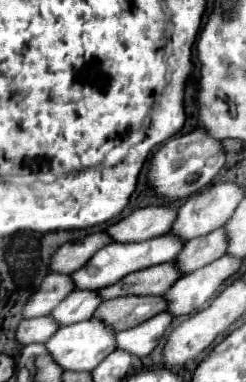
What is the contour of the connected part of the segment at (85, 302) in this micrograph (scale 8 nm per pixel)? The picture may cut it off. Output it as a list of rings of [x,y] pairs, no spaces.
[[[73,291],[57,305],[57,309],[51,311],[51,317],[61,325],[71,325],[93,317],[93,309],[97,309],[97,305],[101,305],[101,297],[97,297],[97,291]]]

